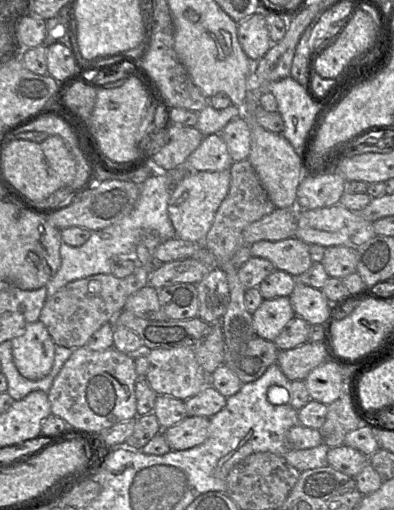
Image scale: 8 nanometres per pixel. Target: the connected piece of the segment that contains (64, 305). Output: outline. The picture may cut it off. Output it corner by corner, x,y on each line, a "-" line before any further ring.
136,262
133,273
125,278
117,278
111,273
95,274
69,282
47,297
39,321
44,324
56,346
71,349
85,346
102,325
112,322
123,309
139,318
170,321
160,305
157,289
148,284
155,267

